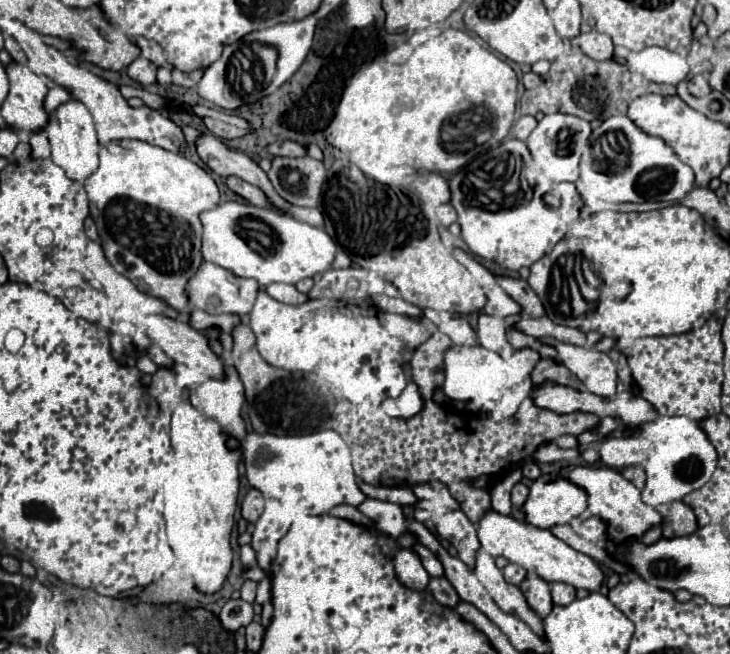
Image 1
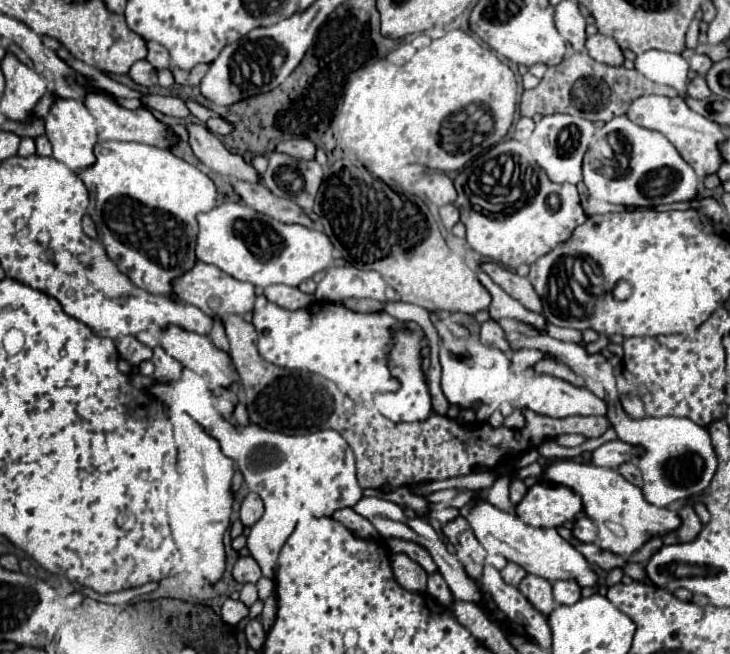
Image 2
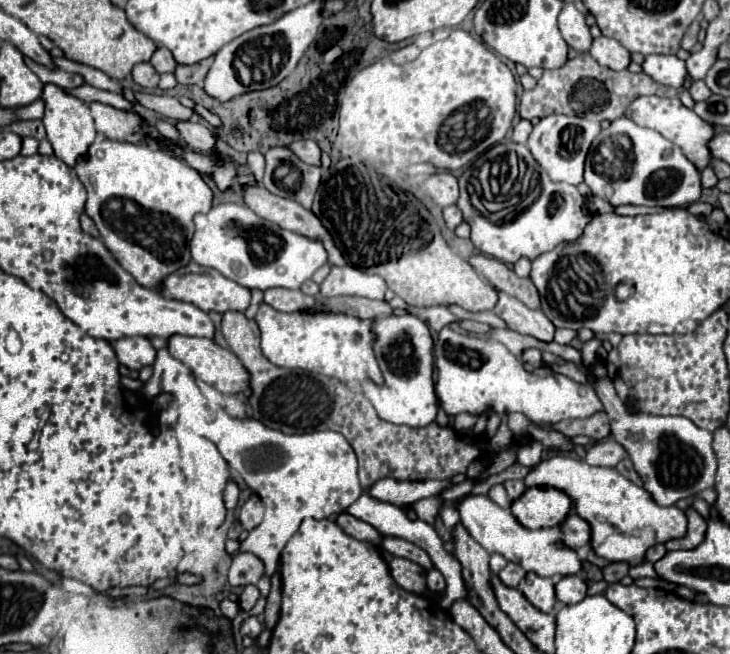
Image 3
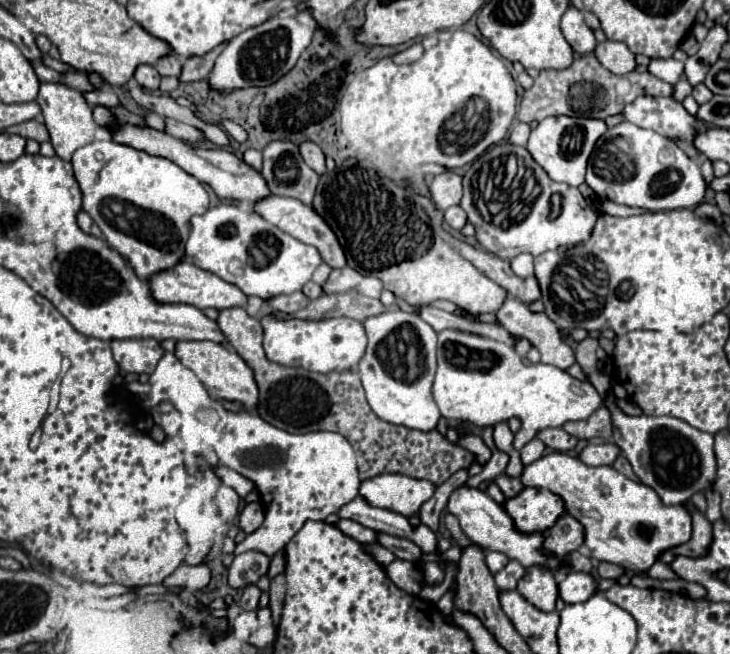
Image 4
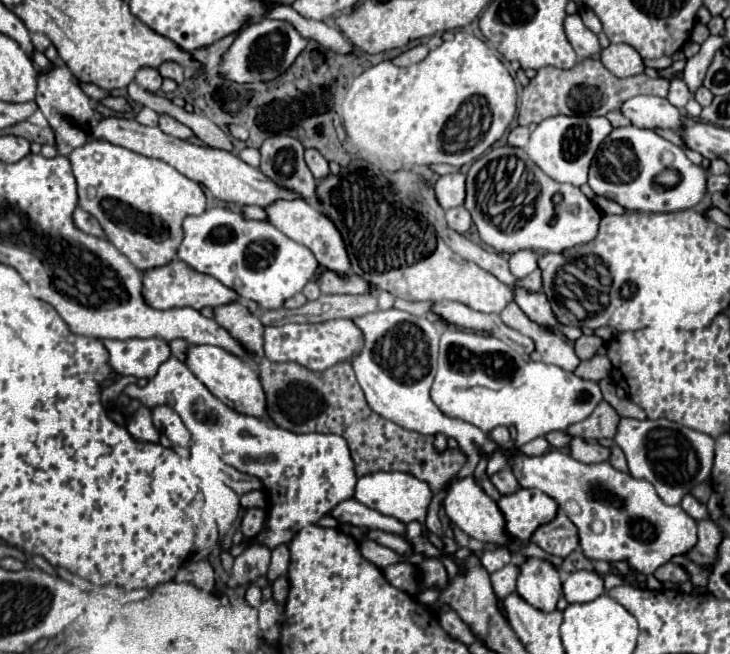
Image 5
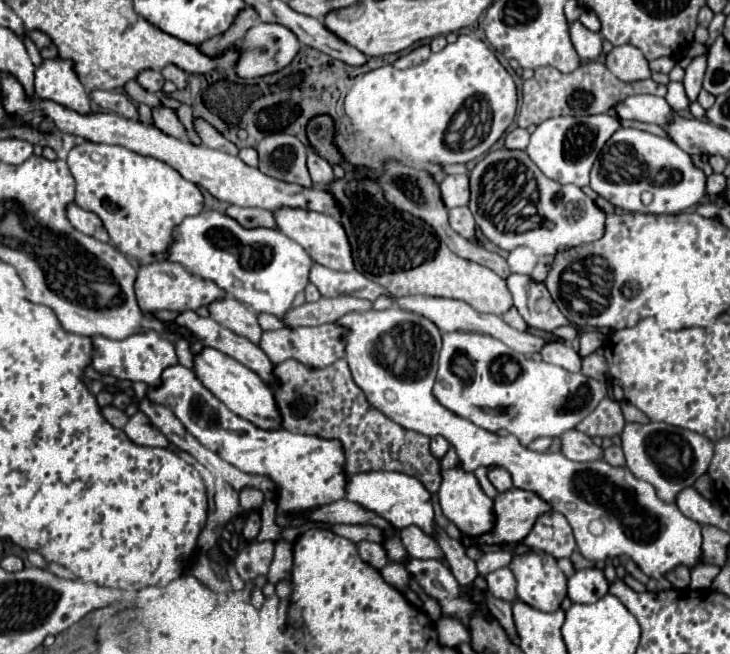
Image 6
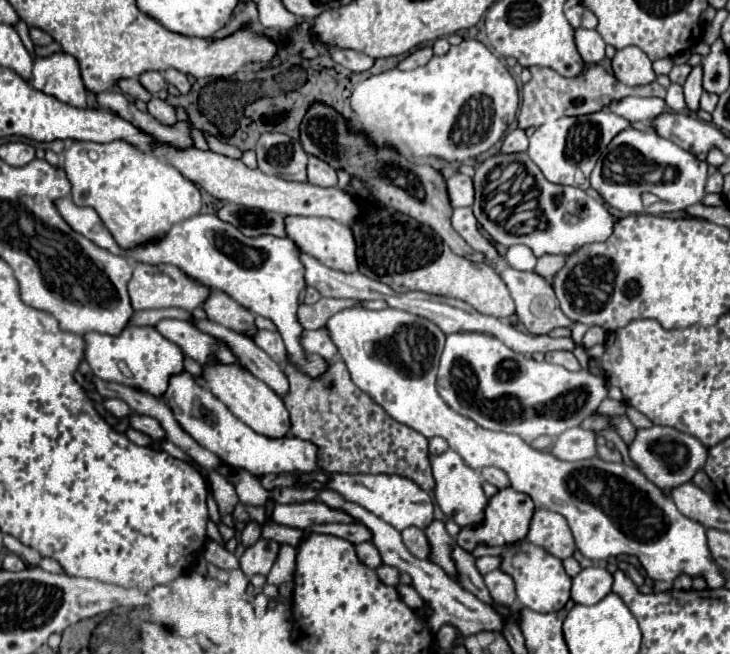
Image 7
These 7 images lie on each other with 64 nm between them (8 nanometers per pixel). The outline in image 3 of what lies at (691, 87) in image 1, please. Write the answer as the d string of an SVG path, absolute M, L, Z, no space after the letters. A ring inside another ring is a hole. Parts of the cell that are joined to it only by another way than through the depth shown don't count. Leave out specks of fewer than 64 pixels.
M698 80L698 82L692 82L692 86L690 86L690 96L692 96L696 102L702 102L702 100L708 100L708 98L712 96L712 92L710 92L710 88L708 88L702 80Z

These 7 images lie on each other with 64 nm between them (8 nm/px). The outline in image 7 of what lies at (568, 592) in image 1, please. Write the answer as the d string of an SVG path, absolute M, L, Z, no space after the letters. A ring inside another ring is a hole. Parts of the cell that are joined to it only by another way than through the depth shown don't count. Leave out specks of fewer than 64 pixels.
M592 566L584 568L574 580L572 580L572 600L576 604L598 604L604 596L612 592L614 578L606 568Z

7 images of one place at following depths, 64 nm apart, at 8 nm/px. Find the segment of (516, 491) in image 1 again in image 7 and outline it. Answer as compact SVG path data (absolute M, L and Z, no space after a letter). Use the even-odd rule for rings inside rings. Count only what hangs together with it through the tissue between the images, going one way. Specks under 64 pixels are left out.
M482 468L482 470L480 470L480 476L482 476L486 482L494 484L496 488L508 488L508 486L510 486L510 484L508 484L508 476L506 476L500 468Z

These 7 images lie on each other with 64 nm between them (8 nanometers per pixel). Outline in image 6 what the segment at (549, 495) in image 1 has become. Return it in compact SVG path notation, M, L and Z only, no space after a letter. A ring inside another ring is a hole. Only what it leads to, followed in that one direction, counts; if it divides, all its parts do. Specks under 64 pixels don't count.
M506 490L500 492L494 500L494 526L482 536L462 536L460 542L468 548L474 544L516 544L526 538L536 518L548 512L534 492L526 490Z

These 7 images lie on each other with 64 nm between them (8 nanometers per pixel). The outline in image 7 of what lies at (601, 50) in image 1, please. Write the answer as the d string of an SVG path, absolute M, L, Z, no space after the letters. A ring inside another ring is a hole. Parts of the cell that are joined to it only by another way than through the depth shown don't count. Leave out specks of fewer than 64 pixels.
M628 46L616 52L612 58L614 76L626 86L646 86L656 80L650 58L636 46Z

